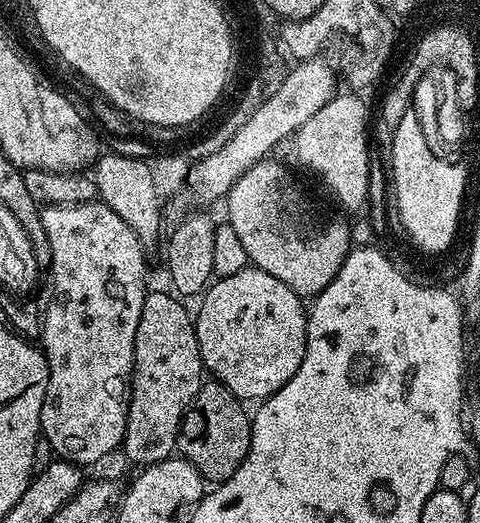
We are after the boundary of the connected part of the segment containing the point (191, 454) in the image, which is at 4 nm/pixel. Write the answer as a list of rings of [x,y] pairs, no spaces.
[[[213,380],[203,381],[200,392],[190,401],[190,407],[178,429],[177,449],[187,458],[207,483],[227,482],[248,456],[251,415],[227,386]]]

